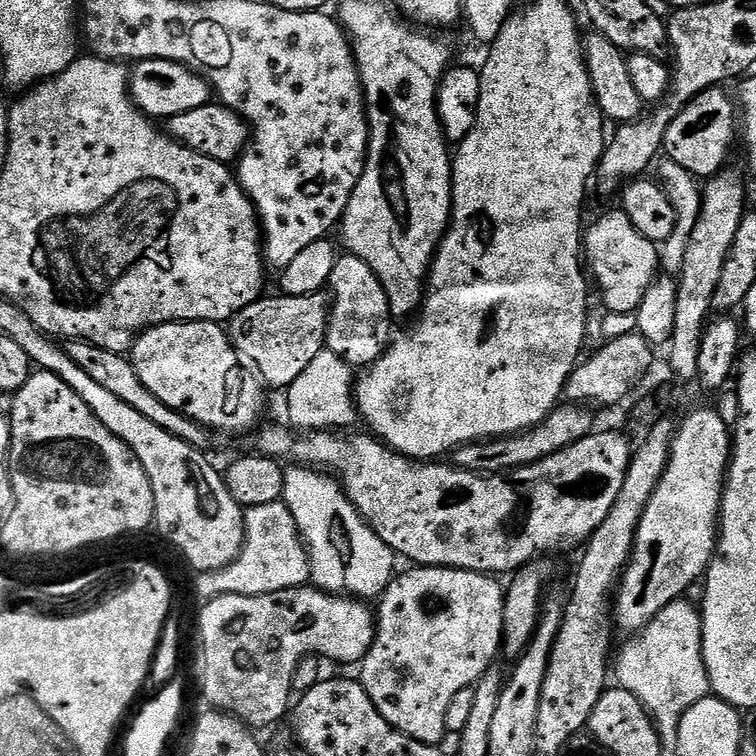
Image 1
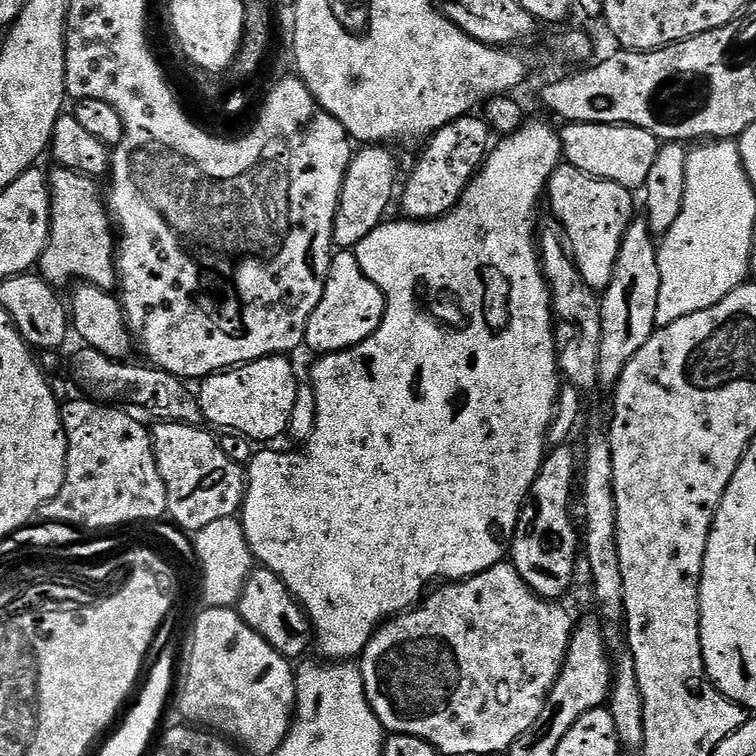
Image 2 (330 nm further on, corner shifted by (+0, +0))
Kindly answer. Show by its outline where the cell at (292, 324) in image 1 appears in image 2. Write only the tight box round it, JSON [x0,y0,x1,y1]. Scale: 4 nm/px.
[198,354,301,440]

